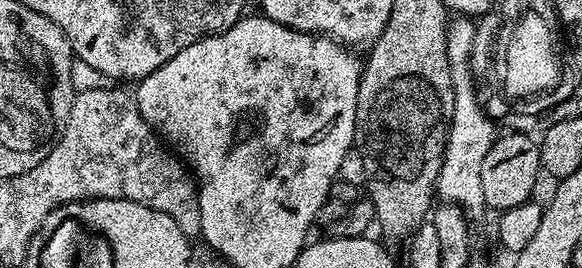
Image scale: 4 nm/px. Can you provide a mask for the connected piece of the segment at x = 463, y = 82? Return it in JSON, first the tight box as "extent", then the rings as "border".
{"extent":[436,18,498,213],"border":[[[456,18],[448,25],[446,54],[448,69],[452,79],[452,110],[448,126],[448,141],[444,147],[444,157],[440,173],[436,179],[436,192],[441,201],[456,204],[465,213],[485,211],[484,195],[480,189],[480,171],[482,158],[498,139],[497,125],[484,113],[480,103],[477,85],[472,74],[472,43],[476,33],[476,24],[468,18]]]}

